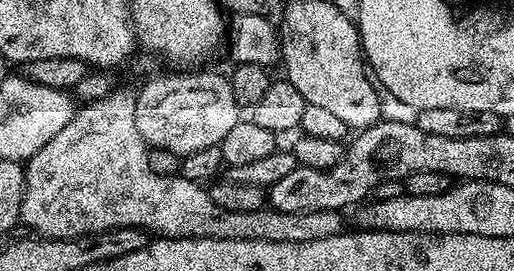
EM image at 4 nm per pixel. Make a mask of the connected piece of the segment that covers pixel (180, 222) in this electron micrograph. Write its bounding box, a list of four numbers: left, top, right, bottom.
[20,88,345,243]

